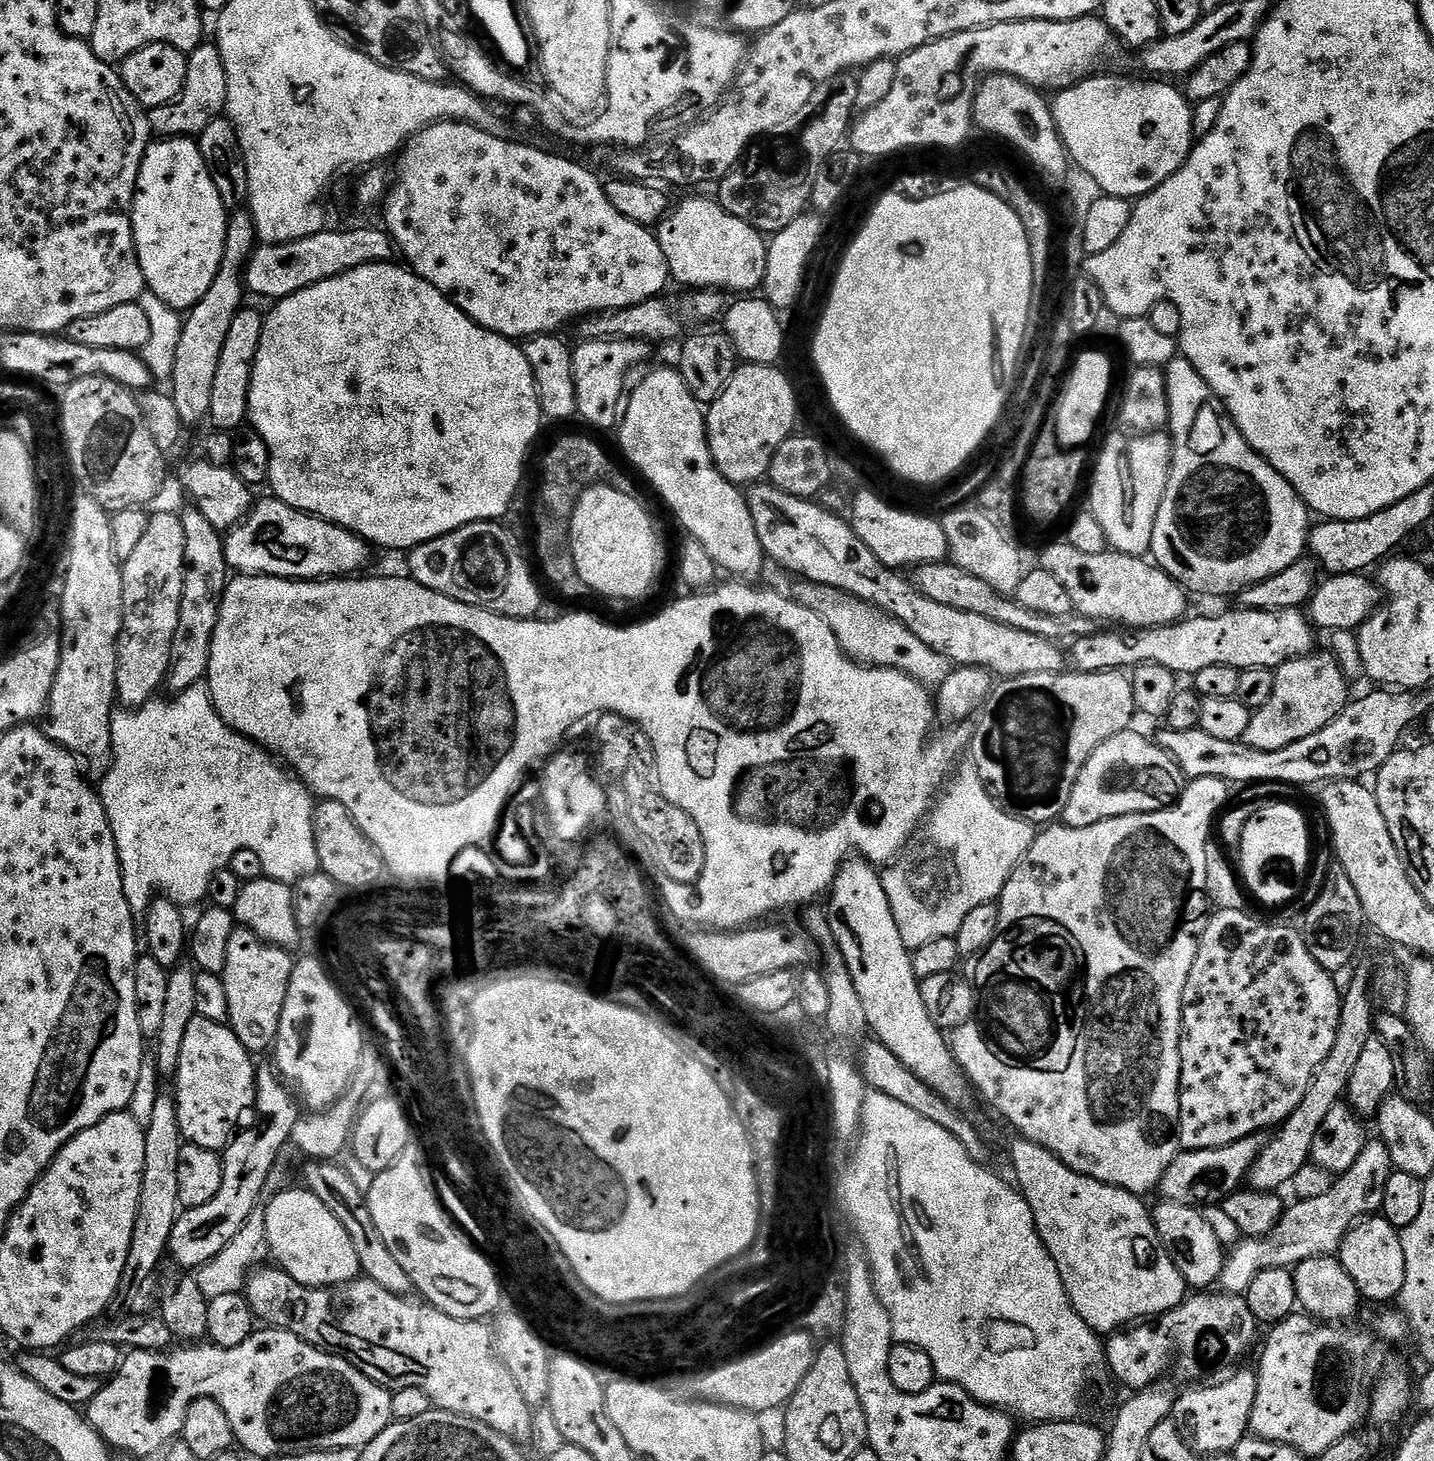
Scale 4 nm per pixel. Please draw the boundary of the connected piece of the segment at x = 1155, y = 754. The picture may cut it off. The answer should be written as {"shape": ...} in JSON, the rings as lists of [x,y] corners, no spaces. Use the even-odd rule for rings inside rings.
{"shape":[[[1137,730],[1114,734],[1082,766],[1074,790],[1070,790],[1070,802],[1064,807],[1063,823],[1081,828],[1094,826],[1106,818],[1118,818],[1143,812],[1157,812],[1170,808],[1180,799],[1186,787],[1186,777],[1176,760],[1166,750],[1158,747],[1155,739],[1143,736]]]}

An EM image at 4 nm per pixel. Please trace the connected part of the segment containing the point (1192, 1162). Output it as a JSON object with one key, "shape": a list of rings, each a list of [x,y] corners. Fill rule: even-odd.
{"shape":[[[1257,1134],[1238,1138],[1230,1146],[1211,1148],[1210,1150],[1194,1150],[1193,1152],[1177,1151],[1174,1162],[1166,1168],[1158,1185],[1159,1195],[1166,1200],[1207,1206],[1220,1204],[1226,1197],[1241,1187],[1240,1184],[1249,1177],[1258,1154],[1266,1143],[1263,1135]]]}

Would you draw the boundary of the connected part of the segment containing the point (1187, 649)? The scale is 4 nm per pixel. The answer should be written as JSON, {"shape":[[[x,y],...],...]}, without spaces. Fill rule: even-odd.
{"shape":[[[1240,608],[1224,612],[1221,616],[1196,616],[1193,620],[1181,618],[1175,624],[1157,628],[1132,630],[1098,630],[1089,636],[1078,636],[1071,641],[1070,664],[1075,671],[1119,672],[1131,670],[1137,664],[1157,664],[1177,674],[1194,674],[1206,666],[1234,666],[1241,670],[1262,666],[1277,669],[1296,656],[1306,656],[1313,651],[1313,625],[1299,608],[1281,612],[1259,612]]]}

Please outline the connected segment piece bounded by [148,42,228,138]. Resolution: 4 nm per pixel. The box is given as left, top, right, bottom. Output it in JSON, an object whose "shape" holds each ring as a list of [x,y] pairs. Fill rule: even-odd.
{"shape":[[[202,43],[193,52],[187,53],[187,57],[186,82],[179,96],[169,104],[163,104],[148,112],[148,126],[153,137],[196,138],[202,130],[206,130],[206,126],[210,126],[210,122],[219,120],[225,115],[228,106],[226,66],[222,66],[222,54],[215,43]]]}

